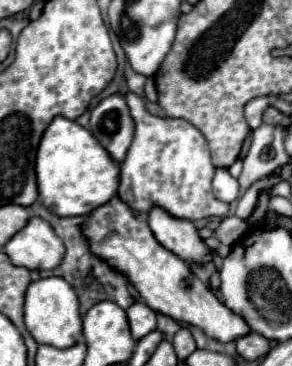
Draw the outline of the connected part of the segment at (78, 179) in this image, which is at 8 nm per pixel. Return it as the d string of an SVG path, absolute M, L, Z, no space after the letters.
M56 117L44 131L34 169L40 203L60 217L90 215L100 205L108 203L118 189L118 163L112 163L108 151L96 143L88 129L64 117Z

